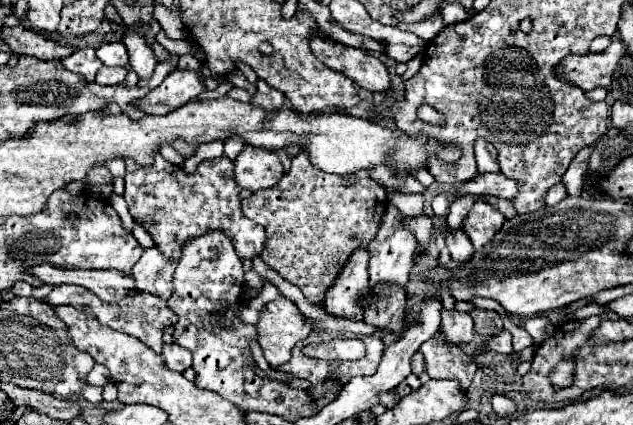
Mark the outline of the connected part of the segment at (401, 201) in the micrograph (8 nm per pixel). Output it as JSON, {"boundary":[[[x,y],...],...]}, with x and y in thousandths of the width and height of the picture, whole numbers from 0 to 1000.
{"boundary":[[[619,456],[615,461],[615,478],[626,489],[638,511],[657,513],[668,504],[670,466],[667,456]]]}

